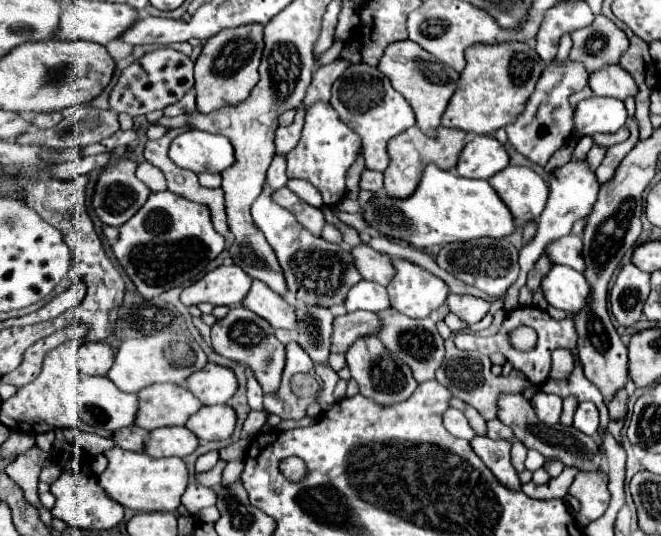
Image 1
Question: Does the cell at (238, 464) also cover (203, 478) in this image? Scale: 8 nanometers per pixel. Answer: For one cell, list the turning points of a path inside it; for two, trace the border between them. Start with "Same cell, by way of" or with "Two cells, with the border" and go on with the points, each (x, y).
Two cells, with the border (220, 487), (222, 473), (228, 462)

